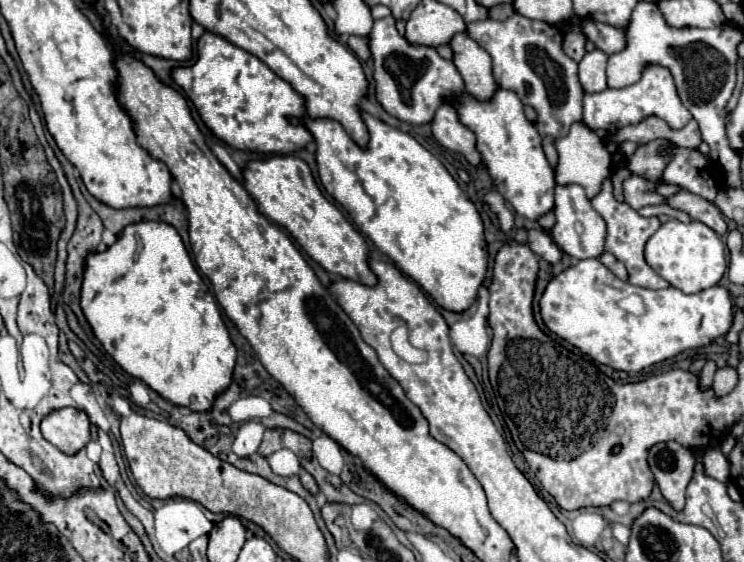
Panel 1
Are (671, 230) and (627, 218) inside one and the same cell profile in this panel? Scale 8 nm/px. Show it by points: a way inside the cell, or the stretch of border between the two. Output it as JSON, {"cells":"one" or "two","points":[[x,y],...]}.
{"cells":"two","points":[[663,221],[661,227],[646,243],[645,258],[648,265],[660,277],[668,281],[669,286]]}

